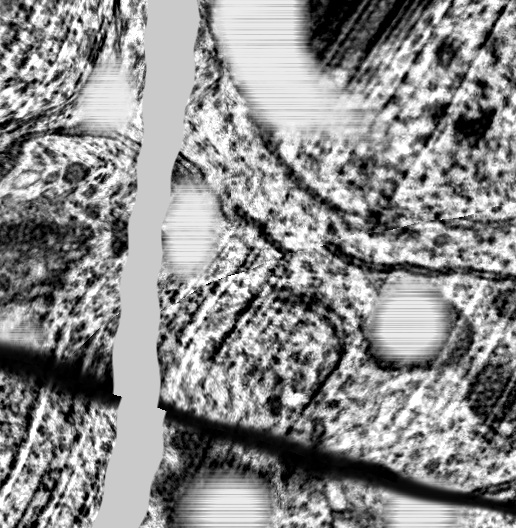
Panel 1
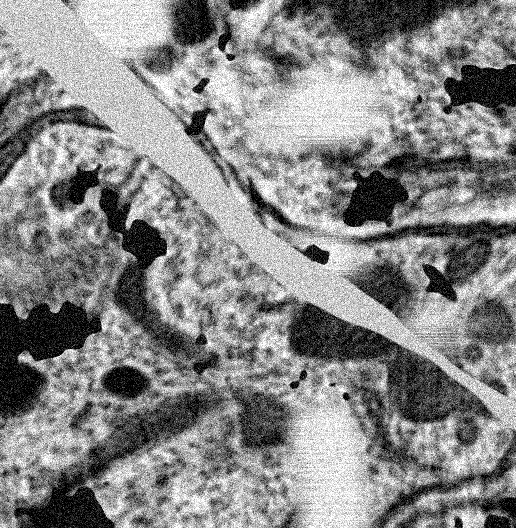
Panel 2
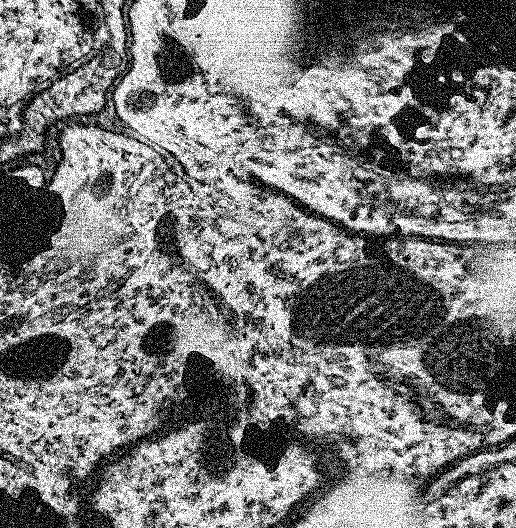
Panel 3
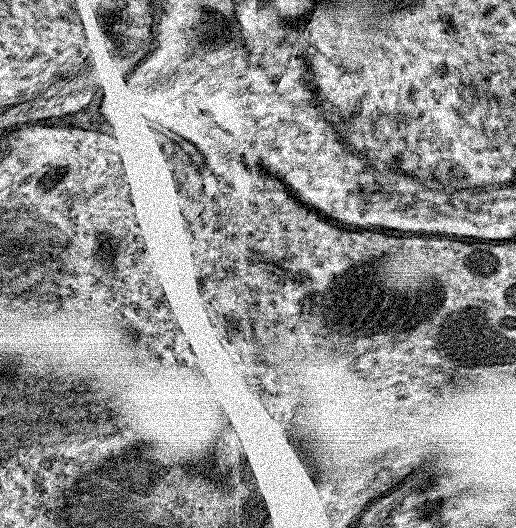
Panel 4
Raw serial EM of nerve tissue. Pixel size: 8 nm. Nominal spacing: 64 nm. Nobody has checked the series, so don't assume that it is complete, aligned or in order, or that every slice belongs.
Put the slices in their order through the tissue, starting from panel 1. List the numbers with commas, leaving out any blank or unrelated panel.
1, 4, 3, 2

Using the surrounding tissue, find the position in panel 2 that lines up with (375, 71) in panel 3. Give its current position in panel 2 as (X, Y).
(379, 69)

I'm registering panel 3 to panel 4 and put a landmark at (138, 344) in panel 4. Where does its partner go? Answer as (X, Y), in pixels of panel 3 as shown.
(168, 346)

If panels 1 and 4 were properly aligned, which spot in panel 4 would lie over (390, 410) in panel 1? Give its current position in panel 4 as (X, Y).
(368, 363)

